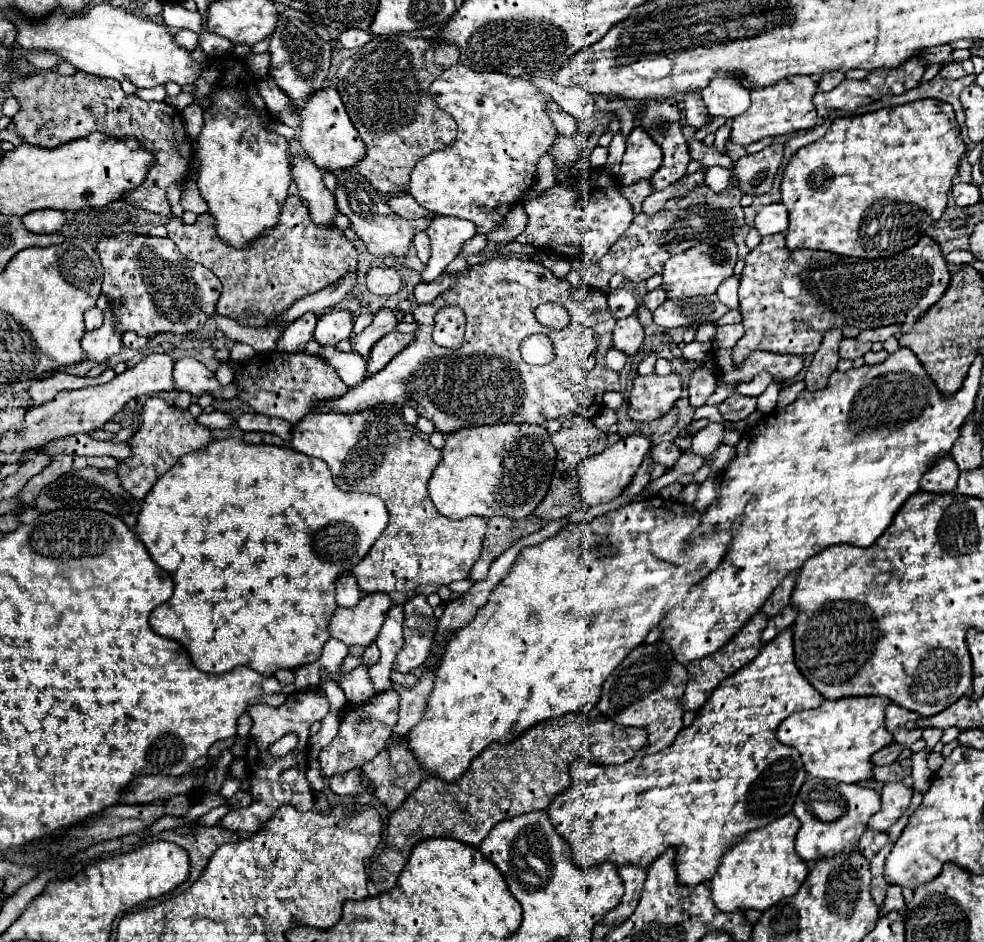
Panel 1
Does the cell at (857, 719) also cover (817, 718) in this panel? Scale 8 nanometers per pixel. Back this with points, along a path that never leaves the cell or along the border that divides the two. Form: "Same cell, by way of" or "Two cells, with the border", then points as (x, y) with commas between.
Same cell, by way of (855, 729), (848, 726), (837, 716)

